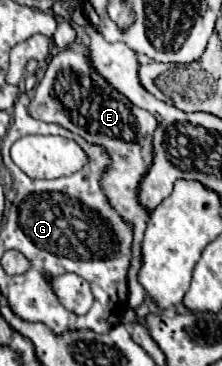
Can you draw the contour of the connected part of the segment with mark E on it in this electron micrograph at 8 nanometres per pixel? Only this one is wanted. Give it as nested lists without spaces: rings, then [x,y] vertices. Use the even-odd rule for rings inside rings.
[[[86,44],[80,48],[70,48],[66,52],[60,52],[52,58],[52,62],[46,68],[44,78],[34,88],[32,102],[30,102],[30,114],[38,120],[58,124],[82,136],[90,144],[100,144],[108,152],[110,166],[100,176],[100,186],[110,206],[120,214],[120,218],[126,224],[132,226],[134,240],[130,248],[132,260],[130,260],[130,270],[128,270],[128,306],[138,308],[146,298],[146,292],[138,284],[136,274],[142,264],[140,244],[142,244],[142,236],[144,236],[146,222],[150,216],[138,204],[136,190],[138,190],[138,180],[142,180],[142,172],[150,168],[150,160],[152,160],[150,140],[152,140],[154,128],[158,126],[156,118],[150,112],[138,106],[132,106],[130,100],[126,100],[126,96],[122,96],[108,80],[104,80],[94,70],[92,60],[90,60],[90,50]]]

